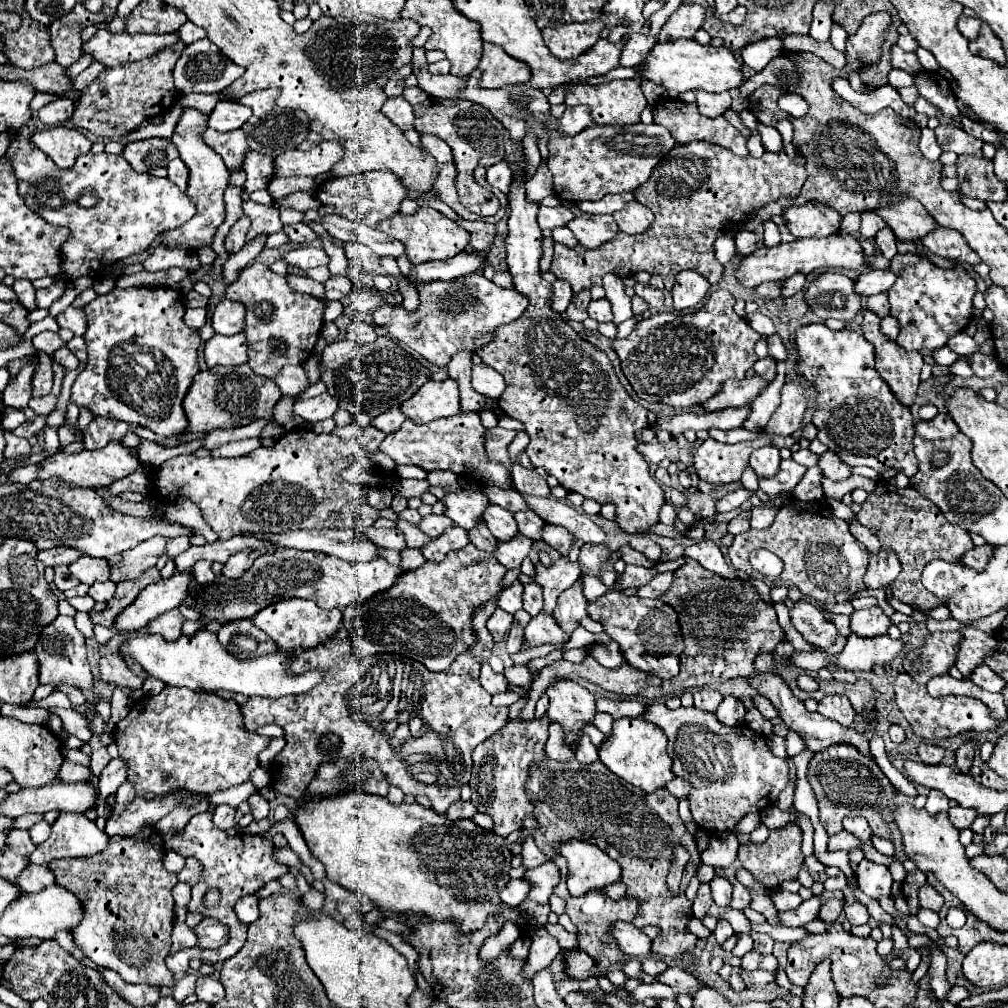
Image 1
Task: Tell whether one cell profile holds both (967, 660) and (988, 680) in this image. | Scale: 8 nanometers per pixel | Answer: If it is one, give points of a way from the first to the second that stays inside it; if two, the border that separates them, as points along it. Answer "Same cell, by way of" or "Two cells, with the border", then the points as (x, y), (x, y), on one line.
Two cells, with the border (968, 678), (970, 676), (970, 673), (976, 667), (978, 667), (979, 664), (983, 664)

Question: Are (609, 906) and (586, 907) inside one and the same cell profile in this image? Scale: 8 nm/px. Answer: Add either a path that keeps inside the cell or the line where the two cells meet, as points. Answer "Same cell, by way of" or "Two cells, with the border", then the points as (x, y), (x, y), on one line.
Same cell, by way of (588, 909)

